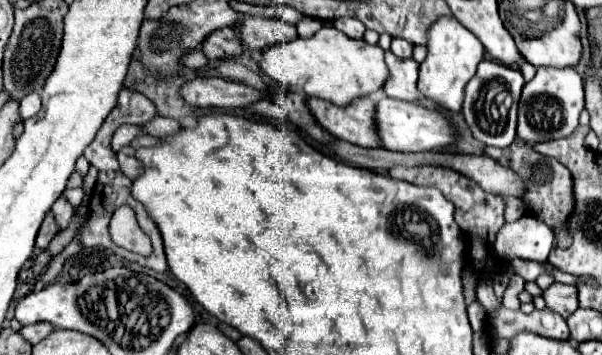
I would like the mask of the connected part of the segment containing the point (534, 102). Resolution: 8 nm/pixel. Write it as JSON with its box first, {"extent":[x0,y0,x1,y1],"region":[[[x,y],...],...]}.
{"extent":[517,68,585,144],"region":[[[537,68],[535,78],[523,86],[519,100],[517,138],[525,144],[567,138],[577,130],[583,106],[585,100],[581,90],[581,76],[575,72],[575,68]]]}

